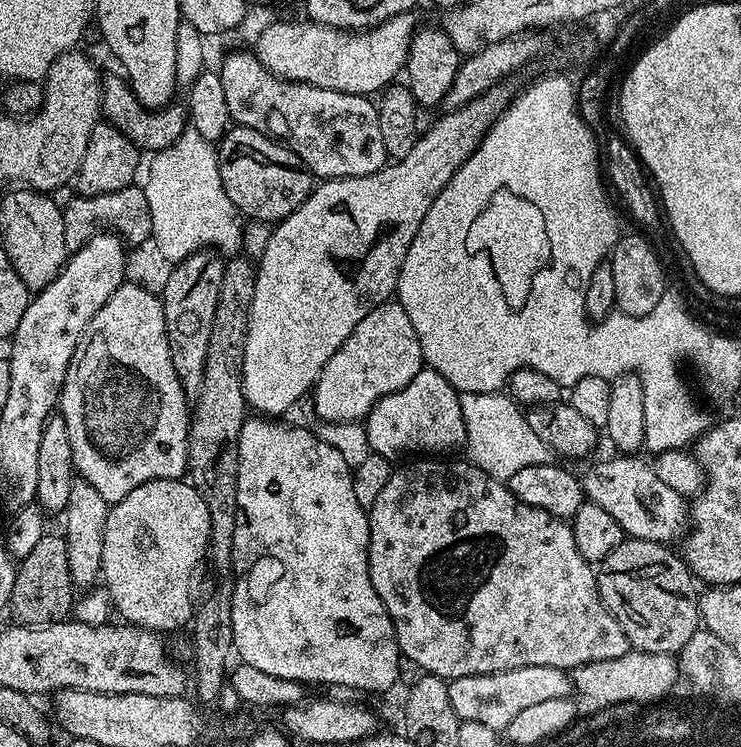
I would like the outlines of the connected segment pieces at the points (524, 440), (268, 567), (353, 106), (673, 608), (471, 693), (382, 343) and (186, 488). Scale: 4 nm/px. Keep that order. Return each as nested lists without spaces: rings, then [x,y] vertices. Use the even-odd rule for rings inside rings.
[[[503,391],[487,392],[486,394],[461,392],[460,405],[462,406],[462,422],[466,422],[464,444],[466,449],[468,448],[467,459],[479,466],[486,474],[490,474],[496,480],[507,482],[514,474],[518,474],[518,470],[522,470],[526,466],[553,463],[552,449],[545,440],[538,438],[538,434],[534,434],[534,430],[530,430],[530,422],[525,409],[517,404],[511,395],[505,394]]]
[[[248,418],[248,419],[245,419],[245,422],[244,422],[244,425],[243,425],[243,426],[241,426],[241,434],[240,434],[240,437],[239,437],[239,438],[238,438],[238,448],[237,448],[237,514],[236,514],[236,518],[237,518],[237,526],[236,526],[236,527],[234,527],[234,546],[233,546],[233,564],[232,564],[232,570],[233,570],[233,573],[234,573],[234,575],[235,575],[235,584],[234,584],[234,586],[233,586],[233,644],[232,644],[232,646],[233,646],[233,649],[234,649],[234,652],[235,652],[235,655],[236,655],[236,656],[237,656],[237,657],[238,657],[238,656],[239,656],[239,655],[240,655],[240,657],[239,657],[239,659],[240,659],[240,660],[241,660],[241,661],[243,661],[243,663],[246,663],[246,664],[249,664],[249,665],[250,665],[250,666],[254,666],[254,670],[262,670],[262,674],[274,674],[274,678],[286,678],[286,679],[287,679],[287,680],[293,680],[293,681],[294,681],[294,682],[298,682],[298,683],[299,683],[299,684],[303,684],[303,685],[305,685],[305,686],[311,686],[311,684],[337,684],[337,686],[338,686],[338,687],[340,687],[340,688],[357,688],[357,690],[358,690],[358,691],[360,691],[360,692],[384,692],[384,691],[386,691],[386,690],[387,690],[387,688],[392,688],[392,687],[394,687],[394,688],[396,688],[396,687],[397,687],[397,684],[398,684],[398,678],[399,678],[399,664],[400,664],[400,661],[401,661],[401,659],[402,659],[402,657],[401,657],[401,655],[400,655],[400,647],[399,647],[399,646],[398,646],[398,642],[397,642],[397,641],[396,641],[396,631],[395,631],[395,630],[394,630],[394,626],[393,626],[393,625],[392,625],[392,619],[391,619],[391,618],[390,618],[390,614],[389,614],[389,613],[388,613],[388,611],[387,611],[387,610],[386,610],[386,606],[382,606],[382,598],[378,598],[378,590],[374,590],[374,582],[370,582],[370,566],[369,566],[369,565],[368,565],[368,543],[369,543],[369,542],[370,542],[370,526],[369,526],[369,525],[368,525],[368,512],[367,512],[367,511],[366,511],[366,510],[365,510],[365,508],[363,508],[363,507],[362,507],[362,506],[361,506],[361,505],[360,505],[360,503],[359,503],[359,502],[358,502],[358,497],[356,497],[356,495],[355,495],[355,494],[354,494],[354,482],[353,482],[353,481],[352,481],[352,470],[353,470],[353,469],[352,469],[352,468],[351,468],[351,467],[350,467],[350,466],[346,466],[346,462],[345,462],[345,461],[344,461],[344,459],[342,459],[342,454],[338,454],[338,450],[334,450],[334,446],[330,446],[330,445],[329,445],[329,444],[328,444],[328,443],[326,443],[326,441],[325,441],[325,440],[323,440],[323,439],[322,439],[322,438],[321,438],[321,436],[319,436],[319,435],[318,435],[318,434],[317,434],[317,433],[316,433],[316,432],[315,432],[315,431],[312,431],[312,432],[307,432],[307,430],[306,430],[306,429],[304,429],[304,428],[299,428],[299,426],[298,426],[298,425],[296,425],[296,424],[280,424],[280,423],[284,423],[284,422],[277,422],[277,421],[276,421],[276,420],[275,420],[275,419],[272,419],[272,418]]]
[[[251,51],[230,53],[218,71],[233,121],[241,128],[267,132],[285,144],[313,177],[337,180],[374,174],[389,159],[382,146],[377,105],[369,97],[283,80],[266,70]]]
[[[625,538],[598,565],[596,585],[602,602],[622,626],[635,651],[679,654],[686,642],[701,631],[700,601],[693,574],[683,555],[675,556],[671,550],[667,544]]]
[[[522,666],[505,672],[487,672],[463,676],[448,681],[450,706],[462,722],[482,722],[497,730],[507,728],[521,710],[535,706],[537,702],[547,702],[550,698],[569,698],[574,689],[569,673],[554,666]]]
[[[399,302],[380,304],[358,326],[354,334],[334,350],[334,358],[324,364],[310,401],[321,421],[329,424],[351,424],[367,417],[369,410],[382,398],[402,390],[425,367],[422,346],[410,322],[410,314]]]
[[[187,479],[151,480],[111,505],[102,538],[100,575],[120,618],[157,634],[172,632],[184,623],[185,627],[194,613],[194,601],[188,595],[210,538],[210,513]]]

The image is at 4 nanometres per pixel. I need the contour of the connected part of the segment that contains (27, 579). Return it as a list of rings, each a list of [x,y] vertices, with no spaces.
[[[45,534],[38,542],[38,546],[34,546],[34,550],[30,550],[30,554],[26,554],[26,558],[19,561],[16,569],[10,605],[13,621],[16,624],[27,624],[29,628],[37,628],[38,626],[53,624],[59,620],[69,619],[70,613],[74,608],[74,595],[72,596],[72,592],[74,593],[74,585],[70,578],[70,558],[66,558],[64,537],[60,534],[56,534],[56,536]]]

